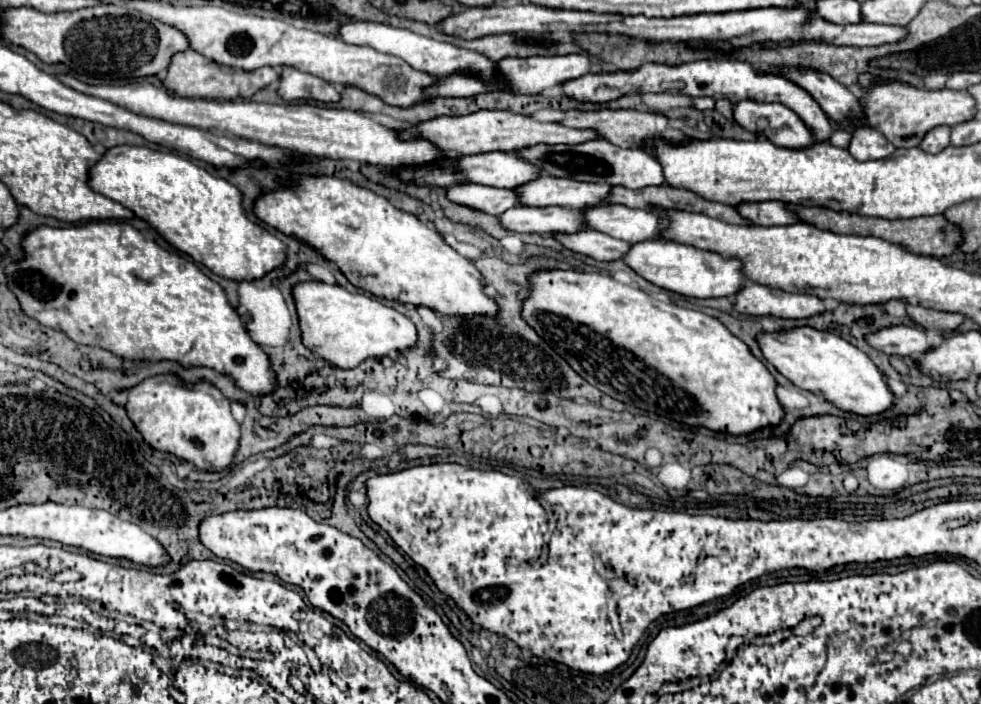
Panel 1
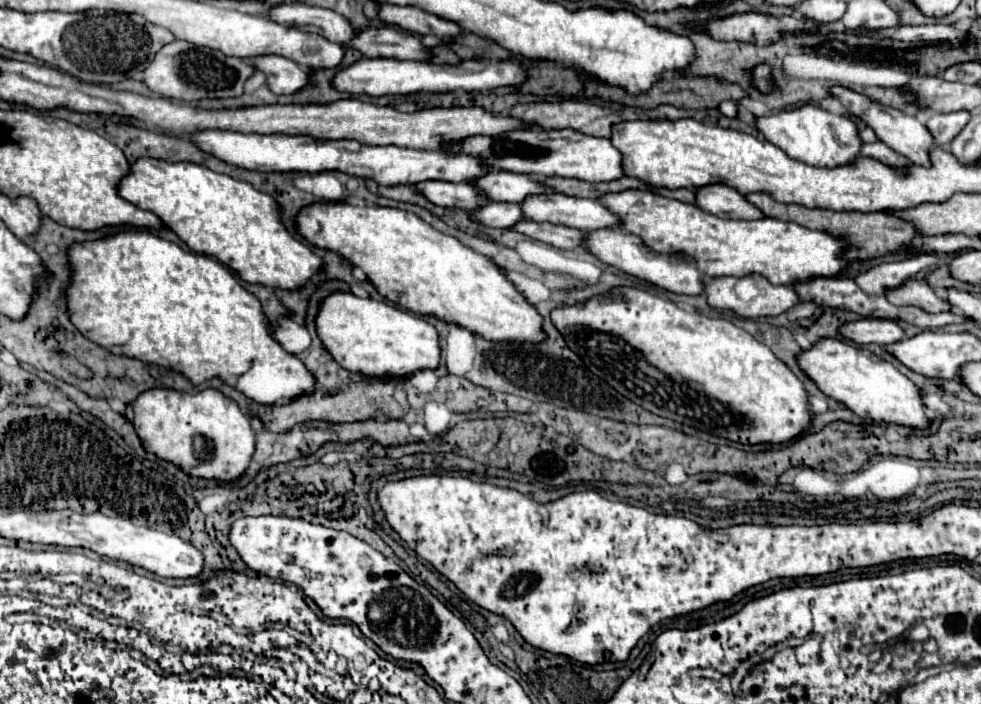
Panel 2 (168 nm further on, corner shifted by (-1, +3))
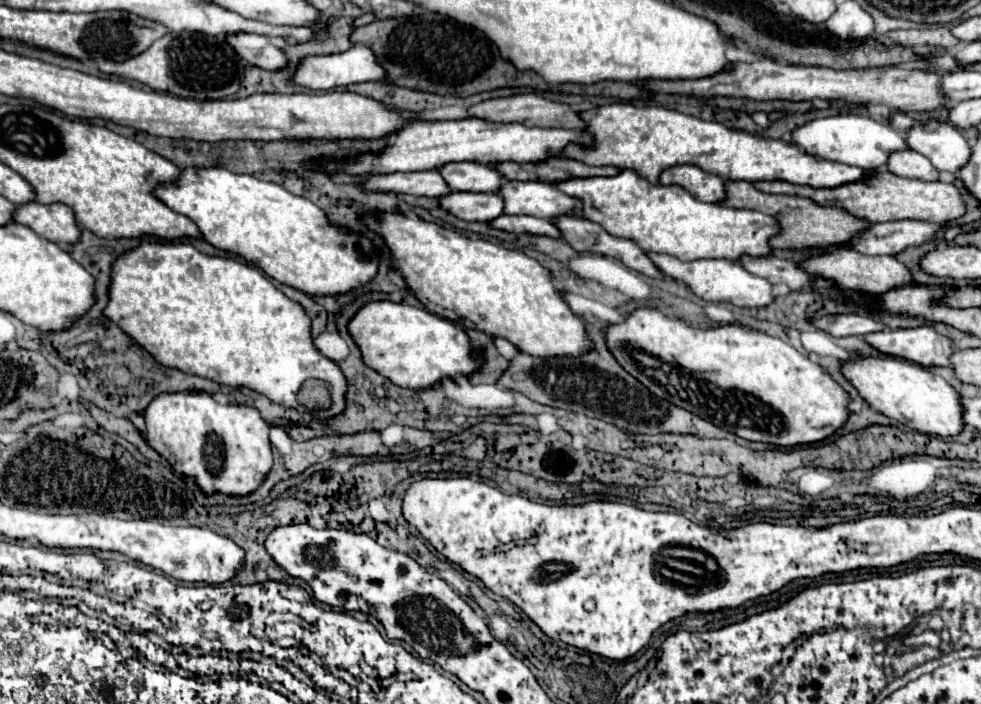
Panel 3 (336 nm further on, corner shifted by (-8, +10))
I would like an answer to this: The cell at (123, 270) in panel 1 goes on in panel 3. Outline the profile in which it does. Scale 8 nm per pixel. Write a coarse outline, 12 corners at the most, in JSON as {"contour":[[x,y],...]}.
{"contour":[[142,242],[104,314],[158,364],[300,406],[346,376],[258,268]]}

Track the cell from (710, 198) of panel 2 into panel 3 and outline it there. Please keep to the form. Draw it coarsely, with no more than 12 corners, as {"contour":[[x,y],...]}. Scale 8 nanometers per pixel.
{"contour":[[692,164],[672,166],[660,184],[678,184],[702,202],[724,198],[720,176]]}

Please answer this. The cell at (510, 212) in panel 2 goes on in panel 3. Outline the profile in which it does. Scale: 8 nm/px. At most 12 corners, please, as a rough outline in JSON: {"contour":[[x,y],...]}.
{"contour":[[448,192],[438,206],[460,220],[490,222],[502,214],[492,192]]}

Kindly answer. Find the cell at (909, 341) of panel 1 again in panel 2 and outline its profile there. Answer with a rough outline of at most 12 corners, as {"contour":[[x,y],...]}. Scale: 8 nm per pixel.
{"contour":[[859,319],[841,333],[859,345],[891,345],[907,337],[891,319]]}

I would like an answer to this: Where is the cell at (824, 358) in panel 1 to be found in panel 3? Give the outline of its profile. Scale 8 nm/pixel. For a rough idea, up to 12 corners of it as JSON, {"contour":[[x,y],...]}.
{"contour":[[902,358],[844,362],[884,416],[932,436],[964,428],[960,394]]}

